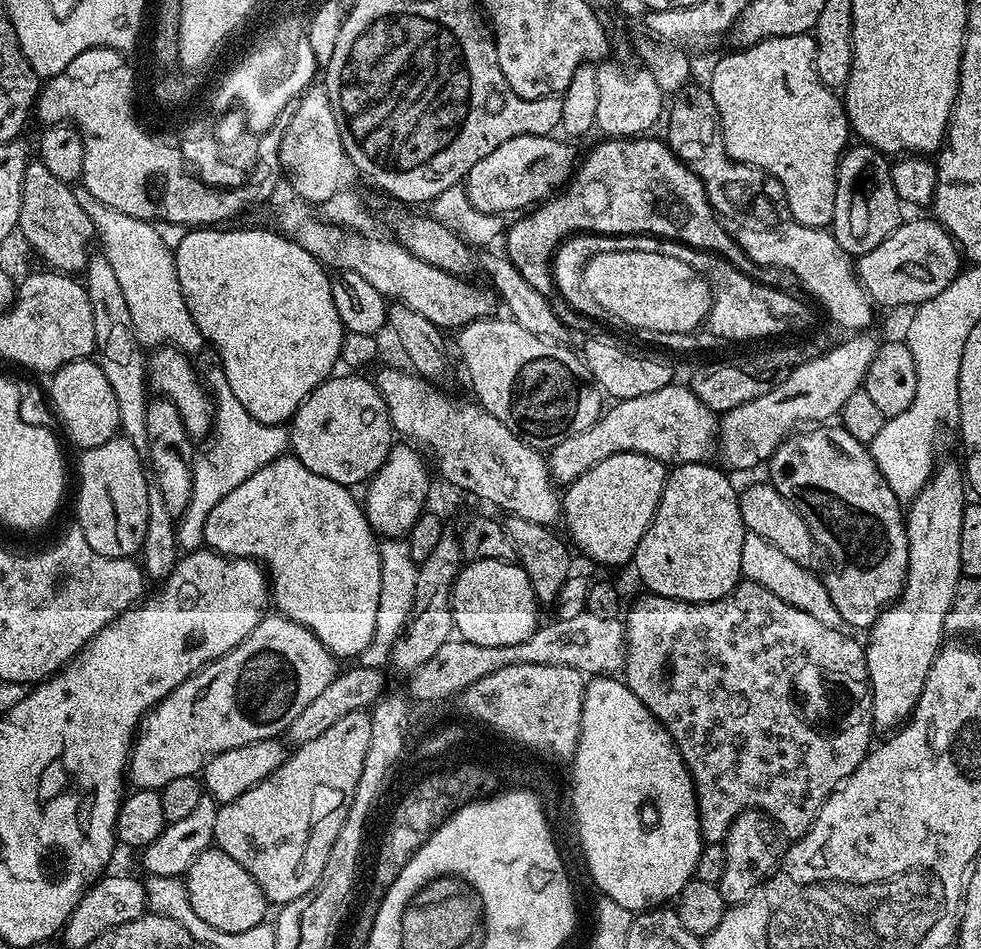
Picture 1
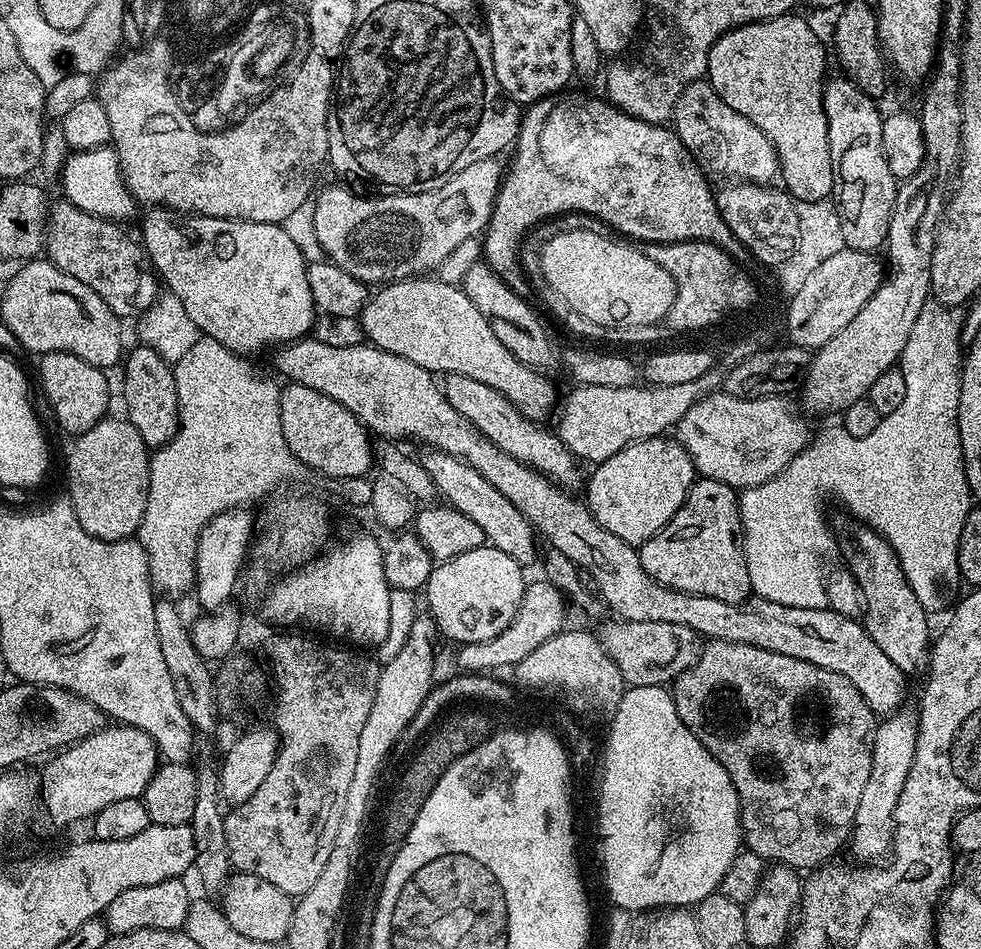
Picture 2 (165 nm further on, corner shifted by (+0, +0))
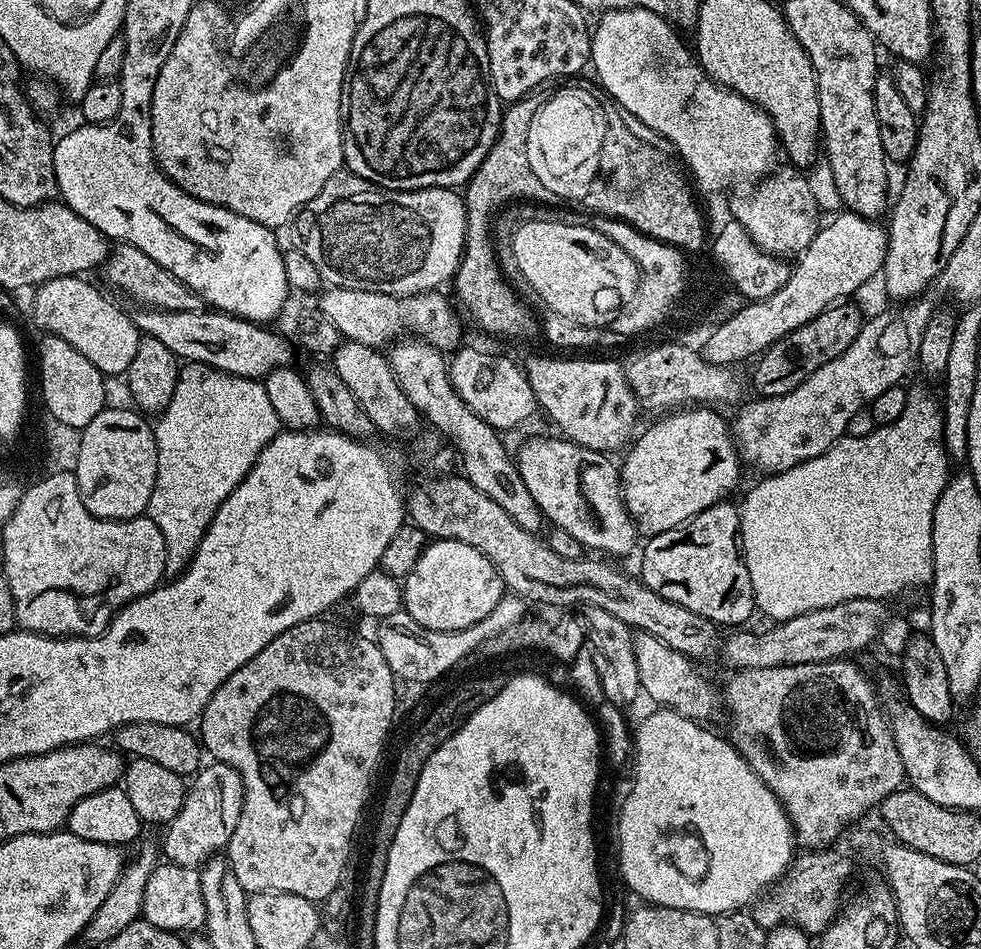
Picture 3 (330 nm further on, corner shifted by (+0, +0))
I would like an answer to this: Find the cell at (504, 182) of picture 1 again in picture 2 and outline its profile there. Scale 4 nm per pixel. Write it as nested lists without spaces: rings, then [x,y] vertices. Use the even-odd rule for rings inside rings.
[[[493,158],[491,160],[483,160],[482,162],[474,162],[474,166],[466,166],[466,170],[458,170],[458,174],[454,174],[454,178],[450,178],[450,182],[442,182],[442,186],[438,186],[438,190],[426,190],[418,194],[410,194],[409,192],[402,192],[399,194],[376,194],[380,196],[359,196],[356,192],[351,192],[348,188],[328,188],[320,197],[315,197],[312,208],[312,232],[316,235],[316,240],[320,243],[320,248],[325,257],[331,260],[342,270],[346,270],[346,274],[350,274],[354,278],[358,278],[362,283],[369,286],[383,286],[389,282],[398,280],[407,280],[415,277],[417,274],[428,274],[431,268],[436,268],[452,251],[455,250],[459,244],[467,242],[471,236],[479,237],[484,229],[488,227],[488,219],[492,213],[492,207],[496,201],[496,195],[500,189],[500,182],[502,179],[502,164],[501,161]]]

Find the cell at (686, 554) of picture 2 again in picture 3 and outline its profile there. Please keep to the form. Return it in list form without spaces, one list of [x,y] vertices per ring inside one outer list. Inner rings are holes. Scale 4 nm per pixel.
[[[721,502],[710,506],[706,510],[702,510],[694,518],[690,518],[685,524],[679,524],[674,526],[674,530],[666,530],[662,534],[657,536],[647,537],[646,543],[648,544],[644,548],[644,553],[640,556],[640,572],[638,571],[639,579],[644,581],[650,590],[654,590],[654,594],[658,594],[662,598],[666,598],[670,602],[674,602],[678,606],[686,606],[686,610],[690,610],[694,614],[698,614],[702,618],[712,621],[717,626],[723,626],[723,624],[736,624],[732,626],[744,626],[748,619],[751,618],[752,612],[757,611],[756,599],[752,593],[752,587],[750,586],[750,574],[746,570],[744,565],[744,558],[742,555],[742,549],[740,547],[740,509],[735,503]]]

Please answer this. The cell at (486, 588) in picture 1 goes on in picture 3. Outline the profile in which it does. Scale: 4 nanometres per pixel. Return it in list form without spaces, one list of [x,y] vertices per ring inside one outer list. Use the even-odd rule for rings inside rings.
[[[433,539],[418,558],[414,570],[410,570],[410,574],[403,577],[402,587],[403,611],[408,612],[414,622],[439,632],[462,630],[466,626],[474,626],[474,622],[482,622],[482,618],[486,618],[486,614],[490,614],[490,610],[494,610],[494,606],[498,606],[498,602],[506,594],[504,579],[500,577],[495,566],[481,552],[474,550],[474,546],[466,546],[466,542],[457,540]]]

